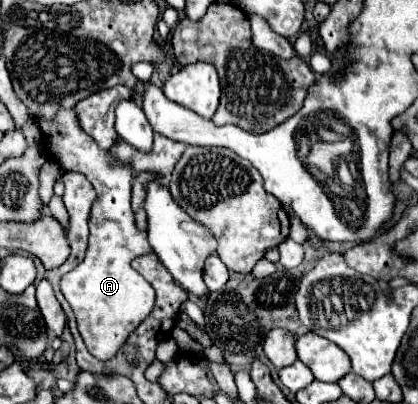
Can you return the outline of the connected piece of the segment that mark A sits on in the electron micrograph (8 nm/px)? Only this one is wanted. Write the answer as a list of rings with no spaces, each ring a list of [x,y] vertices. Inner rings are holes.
[[[59,109],[53,119],[53,127],[59,133],[57,163],[65,171],[83,173],[97,191],[97,207],[89,217],[89,249],[83,263],[61,279],[61,291],[71,303],[79,333],[87,349],[99,361],[109,361],[121,349],[123,341],[147,319],[155,303],[153,287],[133,271],[131,261],[137,255],[153,253],[147,241],[147,231],[139,231],[131,211],[133,169],[131,165],[119,165],[111,151],[103,151],[95,141],[79,129],[79,121],[73,109]]]

